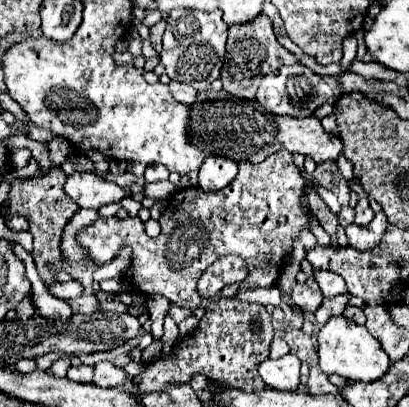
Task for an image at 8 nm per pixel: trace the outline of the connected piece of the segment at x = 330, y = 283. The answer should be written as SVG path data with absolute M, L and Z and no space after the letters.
M317 270L315 272L315 280L317 280L317 284L319 284L319 288L321 288L321 292L323 292L325 298L335 298L335 296L347 294L345 280L339 274Z

